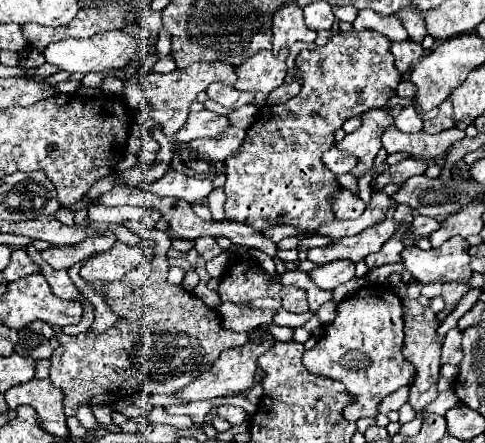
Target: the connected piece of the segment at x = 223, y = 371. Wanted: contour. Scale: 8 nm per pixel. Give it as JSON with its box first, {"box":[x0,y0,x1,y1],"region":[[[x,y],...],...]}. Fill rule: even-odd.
{"box":[176,327,274,401],"region":[[[258,327],[258,329],[252,329],[248,331],[248,343],[246,345],[240,345],[240,347],[232,347],[228,351],[224,351],[216,363],[212,365],[212,369],[206,373],[206,375],[200,375],[200,379],[196,379],[196,383],[190,383],[184,391],[180,391],[180,395],[176,395],[178,399],[182,401],[198,401],[198,399],[214,399],[214,397],[228,397],[228,395],[238,395],[238,393],[246,393],[252,389],[254,385],[254,373],[258,371],[258,357],[262,353],[268,351],[268,347],[274,345],[274,335],[264,329],[264,327]],[[252,335],[258,335],[260,341],[254,343],[252,341]]]}

